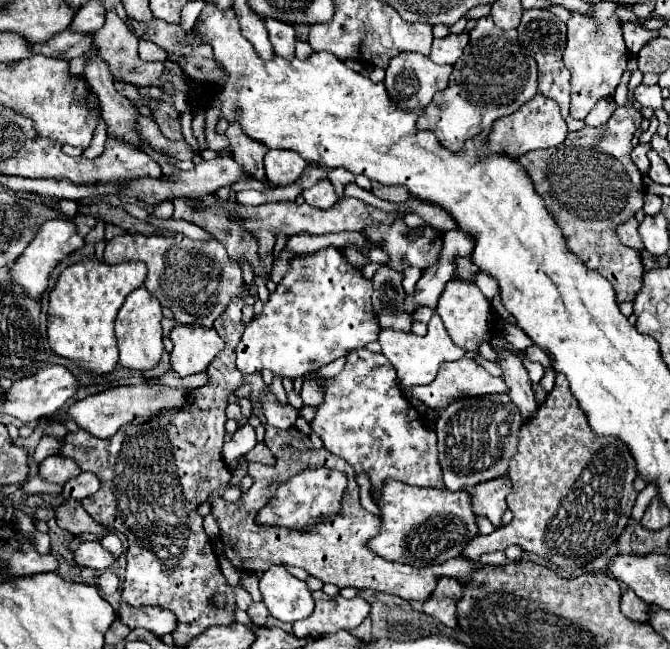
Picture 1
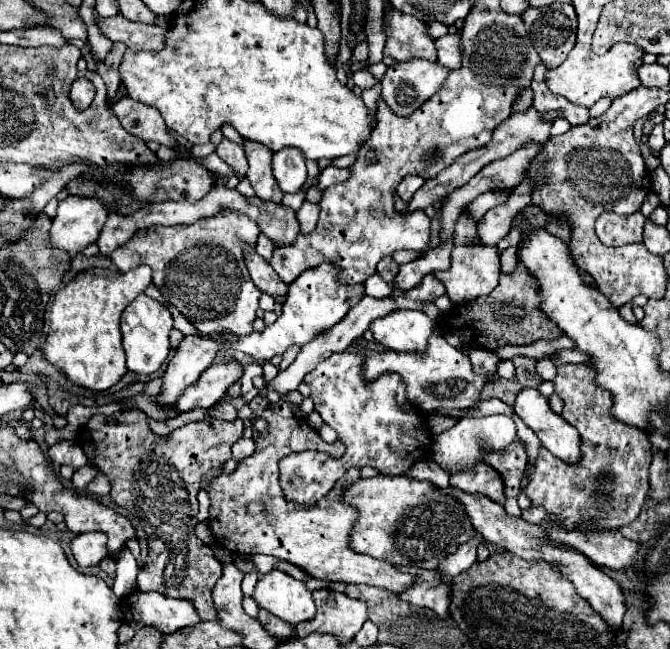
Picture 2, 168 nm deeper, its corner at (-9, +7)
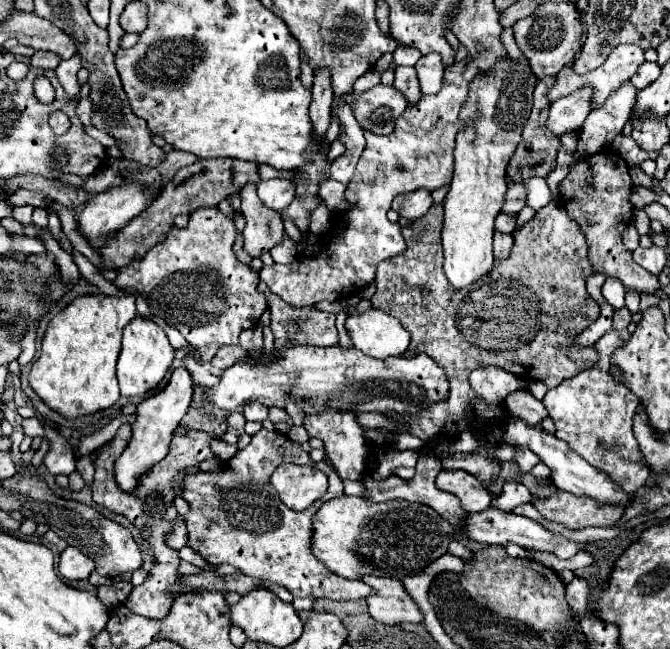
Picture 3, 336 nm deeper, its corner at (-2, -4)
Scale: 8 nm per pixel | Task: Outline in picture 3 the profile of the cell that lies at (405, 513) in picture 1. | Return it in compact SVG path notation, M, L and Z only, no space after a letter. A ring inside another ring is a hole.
M339 496L325 502L313 518L313 552L335 574L361 578L365 574L403 580L423 572L427 564L443 556L453 540L453 526L433 508L393 500L375 504L363 496Z

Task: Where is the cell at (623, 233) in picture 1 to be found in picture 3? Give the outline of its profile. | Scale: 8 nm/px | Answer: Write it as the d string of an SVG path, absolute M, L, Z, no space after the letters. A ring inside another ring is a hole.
M627 226L623 232L623 244L627 250L635 250L639 246L639 234L635 226Z

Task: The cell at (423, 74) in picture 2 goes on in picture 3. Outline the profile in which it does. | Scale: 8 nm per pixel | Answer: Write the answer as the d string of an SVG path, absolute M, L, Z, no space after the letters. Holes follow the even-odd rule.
M377 84L361 96L347 94L345 102L353 106L359 126L375 134L389 134L395 128L397 118L401 118L409 106L403 92L387 84Z

